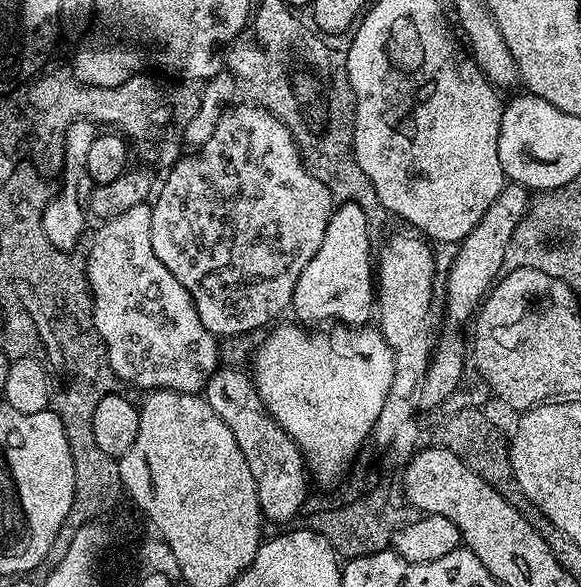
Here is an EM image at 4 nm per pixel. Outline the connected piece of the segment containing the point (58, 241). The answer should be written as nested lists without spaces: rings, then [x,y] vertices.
[[[85,119],[73,121],[67,128],[66,146],[63,148],[63,165],[60,172],[62,179],[62,190],[51,196],[46,210],[42,213],[42,226],[44,235],[48,235],[48,243],[52,247],[63,251],[74,251],[82,232],[86,229],[88,220],[88,206],[90,204],[90,193],[95,189],[95,183],[88,175],[88,150],[98,137],[99,126],[95,122]]]

